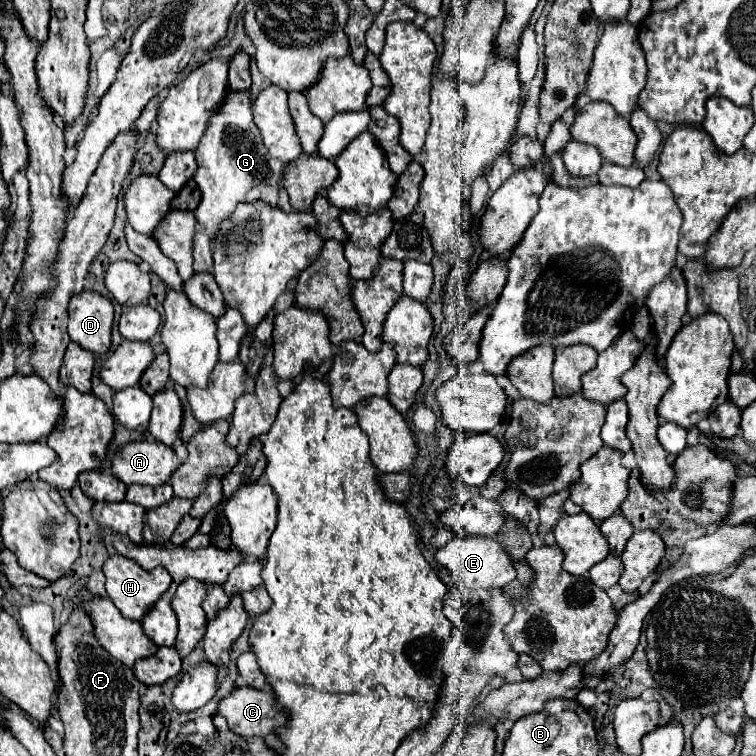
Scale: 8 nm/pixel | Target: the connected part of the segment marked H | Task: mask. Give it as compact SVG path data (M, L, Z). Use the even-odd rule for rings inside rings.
M111 554L107 558L107 562L103 564L103 574L107 578L107 582L105 582L107 596L119 608L119 612L131 620L141 620L143 614L149 610L149 606L153 606L153 602L159 600L159 596L165 594L173 582L169 572L163 566L157 566L155 570L143 570L137 562L133 562L131 558L125 558L121 554Z

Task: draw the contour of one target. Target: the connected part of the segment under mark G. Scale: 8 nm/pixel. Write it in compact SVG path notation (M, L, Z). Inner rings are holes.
M241 48L229 60L229 92L219 106L219 110L209 118L207 130L195 150L197 170L193 180L201 190L201 204L193 212L197 222L205 226L207 236L213 238L219 224L227 220L239 202L265 200L277 206L279 180L283 174L283 164L279 158L267 154L267 148L261 142L261 134L253 122L251 114L251 74L249 74L249 54ZM239 90L239 92L235 92Z

